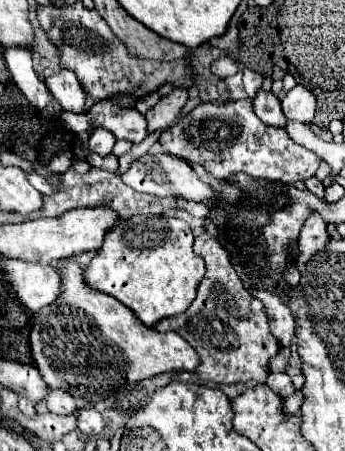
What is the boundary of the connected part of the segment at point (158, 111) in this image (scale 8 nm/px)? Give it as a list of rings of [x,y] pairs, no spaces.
[[[179,87],[173,89],[173,93],[169,93],[167,97],[161,97],[159,103],[145,113],[147,133],[163,131],[165,127],[169,127],[175,121],[175,117],[179,115],[179,111],[183,109],[185,101],[187,101],[187,91],[179,89]]]

